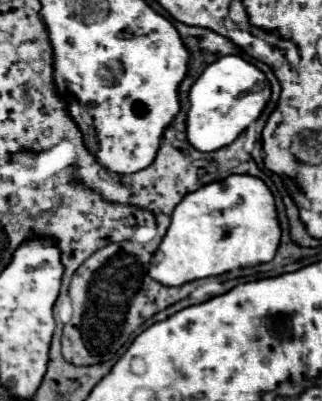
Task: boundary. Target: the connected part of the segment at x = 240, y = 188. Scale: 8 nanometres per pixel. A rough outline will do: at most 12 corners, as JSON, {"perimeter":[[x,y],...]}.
{"perimeter":[[269,187],[185,195],[149,275],[177,287],[275,257]]}

